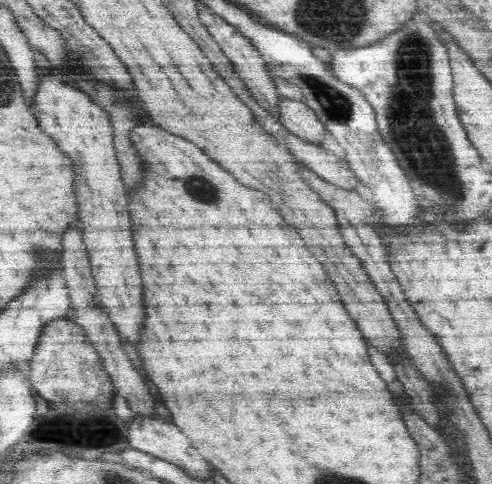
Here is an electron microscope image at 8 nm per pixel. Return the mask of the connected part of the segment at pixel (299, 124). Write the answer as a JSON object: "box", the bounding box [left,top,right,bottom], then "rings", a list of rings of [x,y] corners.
{"box":[280,100,330,148],"rings":[[[285,100],[281,103],[280,117],[281,124],[292,134],[295,134],[297,137],[301,138],[301,140],[311,145],[325,148],[321,143],[323,143],[325,135],[330,131],[327,129],[327,126],[323,124],[323,121],[319,120],[318,113],[314,109],[309,108],[307,104],[299,101]]]}

